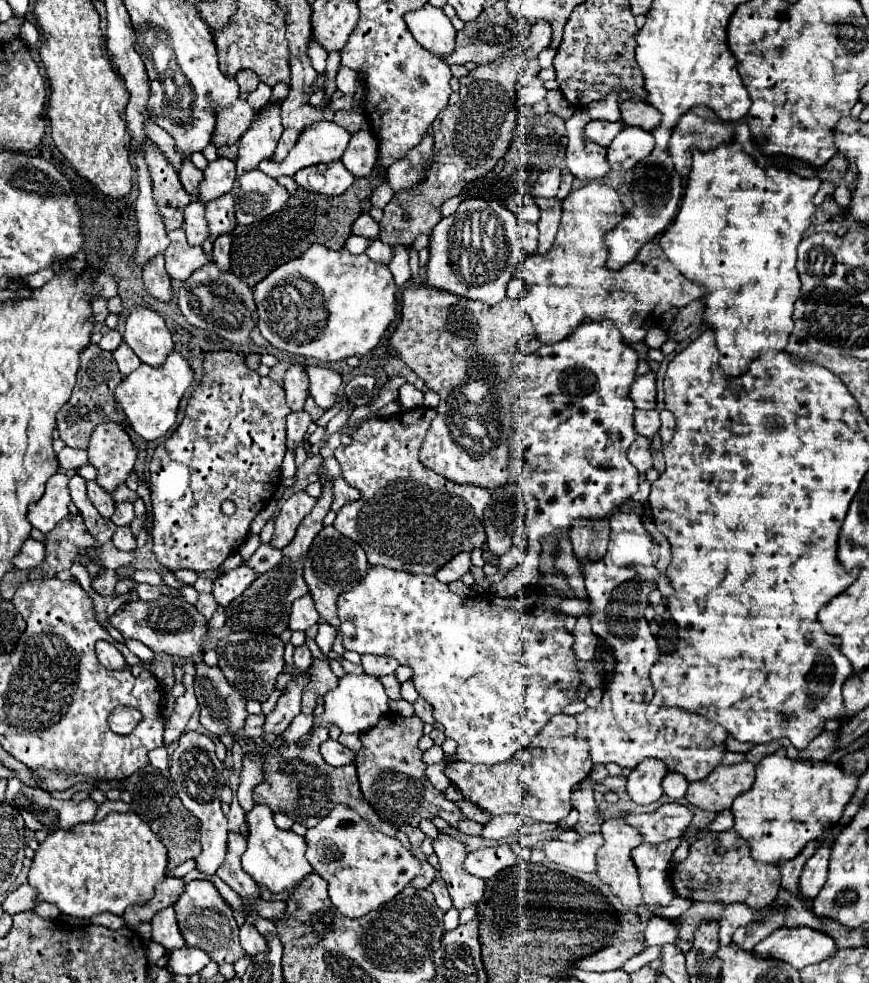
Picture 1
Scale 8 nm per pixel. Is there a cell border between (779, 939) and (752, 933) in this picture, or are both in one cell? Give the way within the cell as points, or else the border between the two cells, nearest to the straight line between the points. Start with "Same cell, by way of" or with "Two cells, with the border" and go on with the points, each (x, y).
Two cells, with the border (751, 951), (751, 949), (756, 944), (758, 944), (760, 940), (767, 938), (772, 932), (774, 932), (775, 929), (783, 927)

